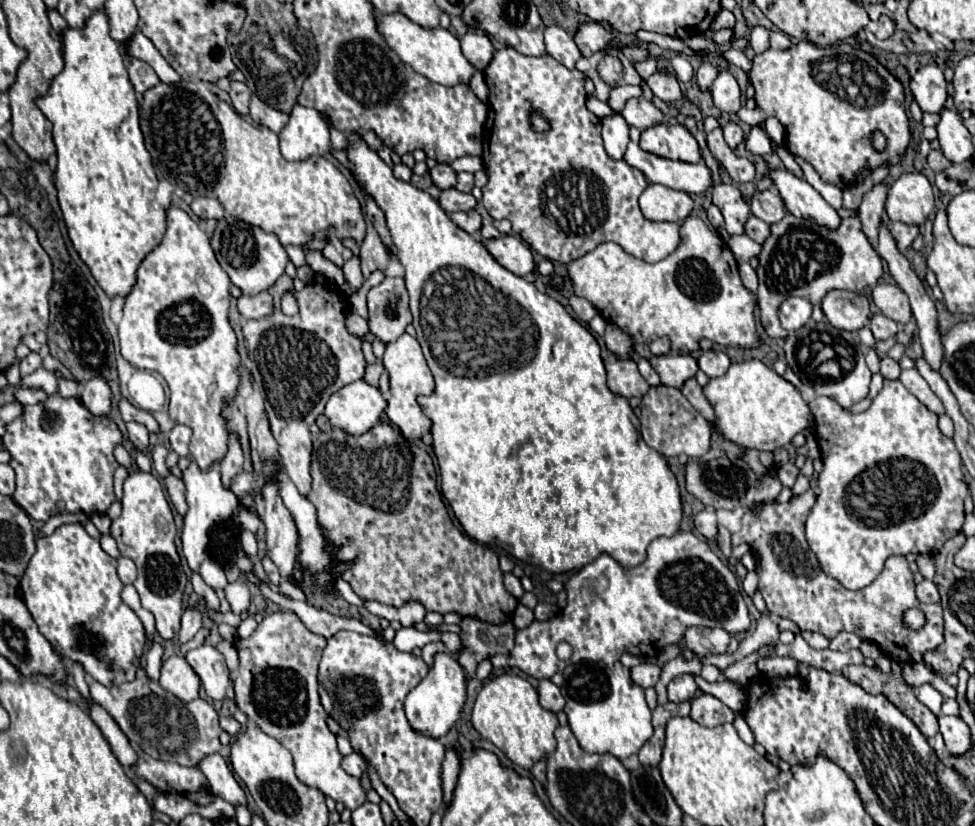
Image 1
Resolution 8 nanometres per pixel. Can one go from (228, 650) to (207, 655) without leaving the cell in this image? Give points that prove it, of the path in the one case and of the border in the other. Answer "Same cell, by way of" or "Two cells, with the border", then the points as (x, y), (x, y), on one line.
Two cells, with the border (216, 648), (218, 649), (218, 652), (220, 652), (220, 654), (225, 658), (229, 670), (229, 677), (231, 678), (232, 682)

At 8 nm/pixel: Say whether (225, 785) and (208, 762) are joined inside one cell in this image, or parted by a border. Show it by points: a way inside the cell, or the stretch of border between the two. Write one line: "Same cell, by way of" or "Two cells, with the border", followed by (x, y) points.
Same cell, by way of (222, 785)

